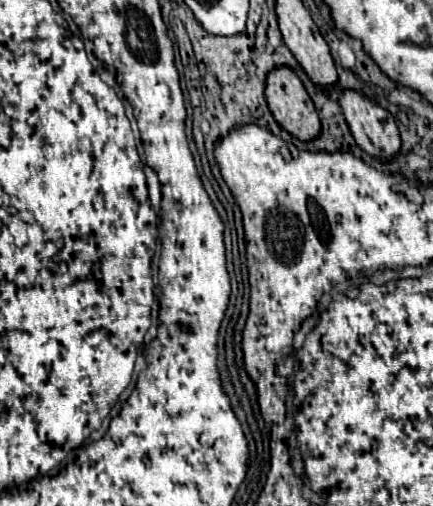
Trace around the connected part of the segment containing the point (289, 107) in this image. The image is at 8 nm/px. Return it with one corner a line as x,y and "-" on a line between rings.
273,69
273,73
269,73
265,97
267,97
269,109
275,117
275,121
281,125
281,129
291,133
299,141
311,141
311,139
319,137
319,133
321,133
319,115
313,107
313,101
307,95
303,83
299,81
299,77
291,69

